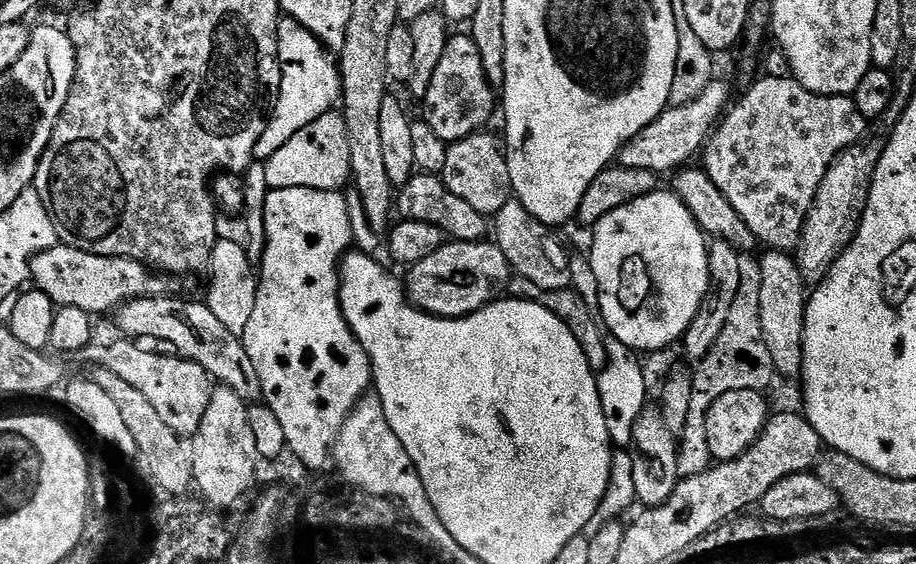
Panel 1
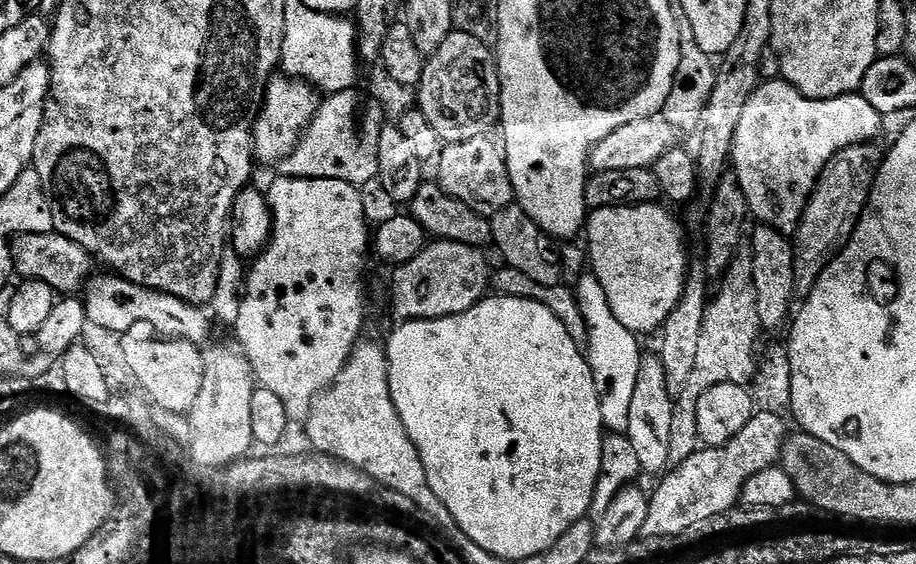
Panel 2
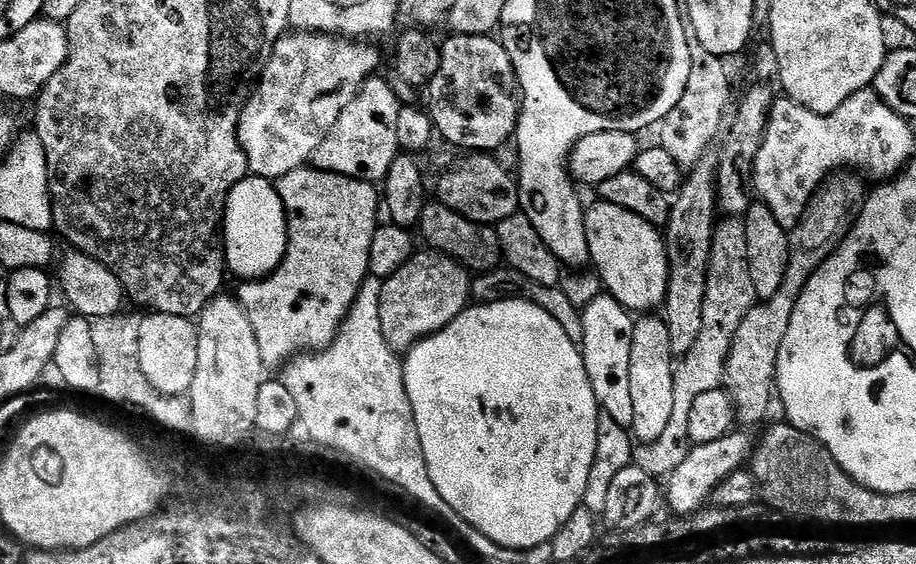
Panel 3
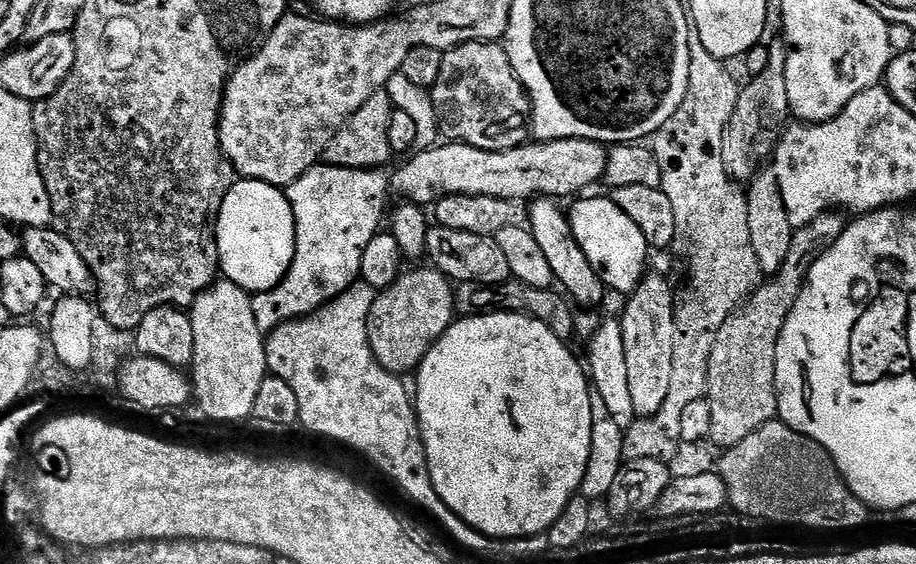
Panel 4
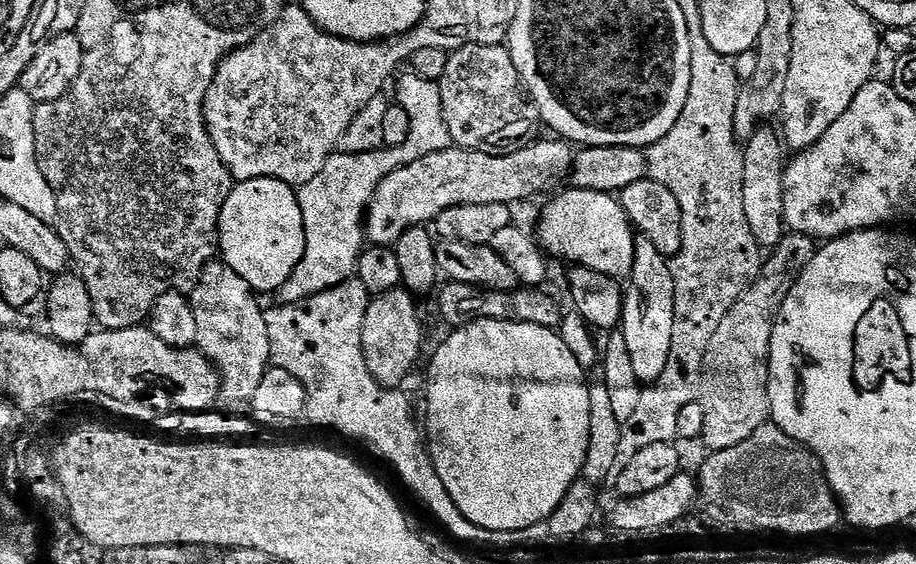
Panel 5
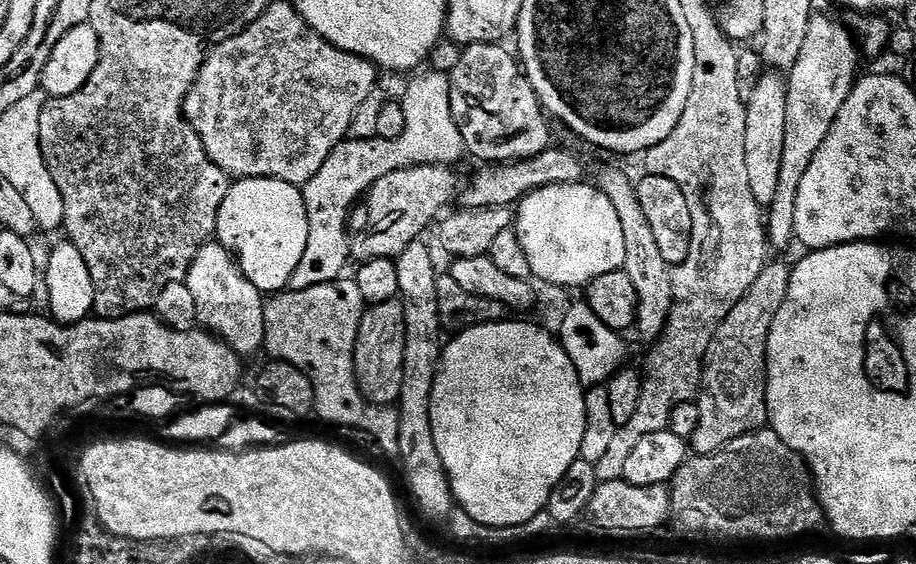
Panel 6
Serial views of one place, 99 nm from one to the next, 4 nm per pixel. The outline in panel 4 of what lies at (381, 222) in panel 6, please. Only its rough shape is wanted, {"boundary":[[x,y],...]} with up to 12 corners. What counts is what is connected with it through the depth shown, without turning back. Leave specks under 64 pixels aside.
{"boundary":[[599,139],[491,152],[440,142],[390,188],[409,204],[579,197],[600,184]]}

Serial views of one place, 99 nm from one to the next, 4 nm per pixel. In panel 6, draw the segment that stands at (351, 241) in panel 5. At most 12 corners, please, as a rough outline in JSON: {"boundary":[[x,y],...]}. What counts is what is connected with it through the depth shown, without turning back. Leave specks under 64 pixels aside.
{"boundary":[[449,73],[411,77],[402,138],[345,138],[303,185],[310,238],[288,283],[332,268],[332,232],[386,174],[465,159]]}

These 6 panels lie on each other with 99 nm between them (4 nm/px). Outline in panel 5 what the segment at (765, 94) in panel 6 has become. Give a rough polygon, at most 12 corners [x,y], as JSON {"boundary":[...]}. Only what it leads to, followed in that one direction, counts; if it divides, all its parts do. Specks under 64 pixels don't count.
{"boundary":[[761,126],[746,140],[746,219],[761,249],[780,245],[785,145]]}

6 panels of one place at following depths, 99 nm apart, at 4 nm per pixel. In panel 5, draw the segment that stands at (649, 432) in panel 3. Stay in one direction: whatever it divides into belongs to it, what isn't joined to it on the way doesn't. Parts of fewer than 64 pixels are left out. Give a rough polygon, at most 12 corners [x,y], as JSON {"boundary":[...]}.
{"boundary":[[637,235],[622,333],[641,385],[669,362],[669,257]]}

